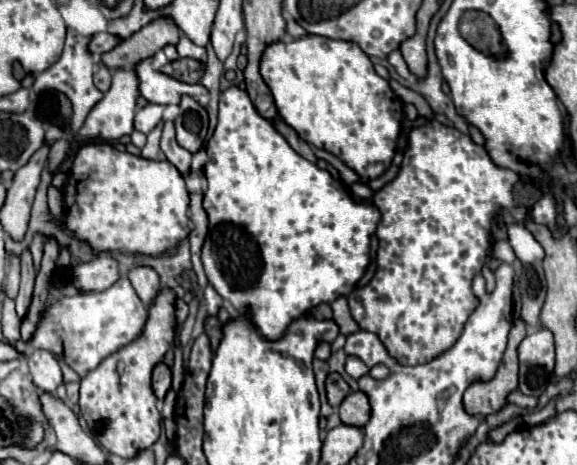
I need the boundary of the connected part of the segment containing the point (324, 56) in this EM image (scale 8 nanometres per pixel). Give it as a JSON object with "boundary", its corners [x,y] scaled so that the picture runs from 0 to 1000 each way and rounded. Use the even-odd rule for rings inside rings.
{"boundary":[[[530,77],[499,95],[475,90],[454,120],[451,155],[458,176],[471,194],[489,258],[506,271],[534,310],[562,318],[565,327],[586,335],[603,361],[620,374],[624,396],[638,396],[641,387],[662,378],[679,353],[679,340],[686,331],[686,301],[700,258],[697,219],[679,198],[676,181],[648,155],[641,125],[624,108],[624,99],[617,99],[614,90],[572,86],[558,77]]]}

